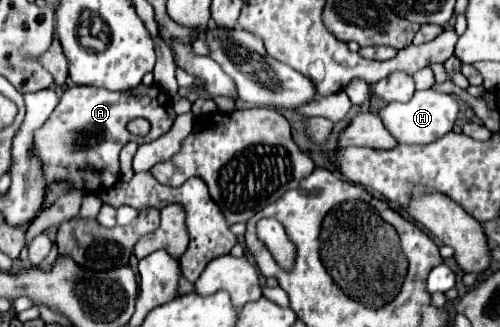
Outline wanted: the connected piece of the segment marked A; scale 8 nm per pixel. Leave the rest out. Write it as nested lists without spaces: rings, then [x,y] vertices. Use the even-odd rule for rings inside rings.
[[[80,85],[66,89],[52,117],[40,129],[34,131],[32,151],[42,161],[42,175],[46,185],[42,209],[50,209],[58,197],[74,189],[80,189],[84,193],[102,193],[110,189],[120,177],[120,161],[118,161],[120,149],[130,141],[142,145],[158,139],[172,127],[174,119],[176,113],[172,109],[172,97],[156,85],[150,87],[138,85],[134,91],[124,93],[114,93],[98,87],[80,87]],[[136,117],[144,117],[150,121],[152,129],[146,137],[136,137],[126,131],[126,123]],[[92,173],[98,175],[110,173],[110,179],[90,181]]]

